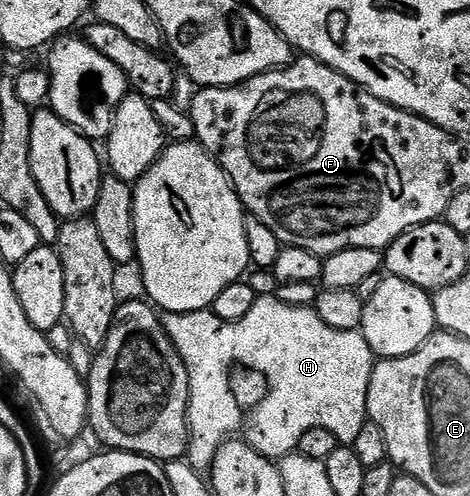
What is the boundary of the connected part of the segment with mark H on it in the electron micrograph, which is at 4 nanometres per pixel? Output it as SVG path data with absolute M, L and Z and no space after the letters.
M260 296L257 297L254 308L250 308L250 313L242 316L242 320L237 322L223 322L217 314L212 313L211 309L186 312L185 314L165 313L162 321L165 332L175 344L176 351L179 352L181 360L184 361L188 369L190 392L188 393L188 452L186 461L198 471L211 471L212 461L218 448L233 436L239 436L249 446L255 448L263 458L279 460L285 458L287 454L293 453L299 447L302 436L305 432L310 432L310 428L326 428L330 432L334 432L337 443L350 444L358 437L359 430L370 420L368 417L368 389L374 365L374 355L370 344L366 344L360 330L339 330L322 324L322 316L318 316L318 312L311 305L291 306L275 296Z

